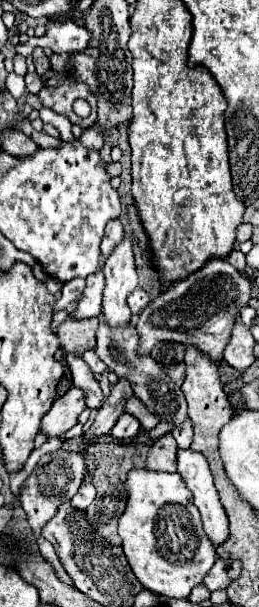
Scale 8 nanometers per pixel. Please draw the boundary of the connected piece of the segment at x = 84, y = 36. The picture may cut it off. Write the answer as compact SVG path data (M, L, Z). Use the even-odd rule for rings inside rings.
M50 19L46 23L46 35L42 37L30 37L28 43L18 45L16 53L28 57L28 53L34 47L48 47L54 53L68 53L68 51L82 51L86 49L90 41L90 33L86 27L74 23L74 21L56 21Z

